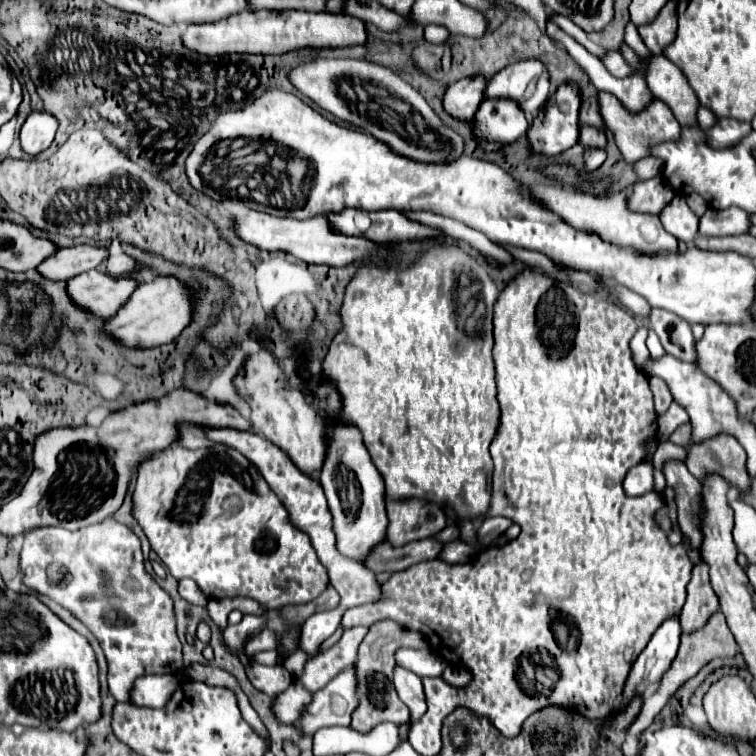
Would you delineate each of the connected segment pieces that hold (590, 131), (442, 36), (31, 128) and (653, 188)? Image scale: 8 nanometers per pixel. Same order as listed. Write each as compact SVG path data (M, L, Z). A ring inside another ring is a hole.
M585 126L579 132L579 146L583 146L583 148L605 148L605 144L607 144L605 134L593 126Z
M427 24L425 26L425 40L431 44L443 44L449 36L449 30L439 24Z
M45 110L31 112L21 128L21 148L29 156L43 152L53 142L57 126L59 126L59 120L53 114Z
M665 176L639 180L639 182L635 182L631 194L627 196L627 208L635 210L635 212L659 214L659 210L665 206L665 202L671 202L673 196L675 196L675 192L671 192Z

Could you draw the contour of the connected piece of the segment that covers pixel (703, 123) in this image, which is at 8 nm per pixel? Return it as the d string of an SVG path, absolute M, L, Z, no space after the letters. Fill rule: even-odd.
M699 108L697 118L699 118L699 126L701 126L703 130L709 130L711 126L715 126L715 124L719 122L719 118L715 118L715 114L713 114L709 108Z

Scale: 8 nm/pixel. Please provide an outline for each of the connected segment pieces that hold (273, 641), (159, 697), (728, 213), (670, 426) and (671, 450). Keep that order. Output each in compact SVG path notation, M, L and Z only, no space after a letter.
M265 628L245 644L245 654L247 654L247 658L251 658L255 652L271 650L271 648L277 648L277 636L275 636L275 632Z
M147 674L145 678L137 678L131 690L131 704L145 708L165 706L178 684L177 674Z
M709 208L699 218L699 236L735 236L749 230L749 214L741 208Z
M675 401L672 402L668 411L657 417L657 437L660 441L669 439L672 432L681 424L689 420L687 412Z
M661 442L659 448L657 448L657 452L655 452L653 464L657 468L661 468L667 458L681 458L681 460L685 460L685 448L683 446L675 446L673 442Z

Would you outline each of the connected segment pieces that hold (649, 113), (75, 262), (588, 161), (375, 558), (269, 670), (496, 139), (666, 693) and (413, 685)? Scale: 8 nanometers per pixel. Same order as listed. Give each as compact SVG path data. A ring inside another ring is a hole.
M605 90L597 92L597 100L599 100L599 112L605 122L605 128L613 134L613 140L627 162L635 162L643 156L649 156L651 147L657 146L661 142L673 142L681 134L681 128L679 128L675 116L671 114L671 108L665 102L661 102L659 98L653 98L651 104L647 104L639 112L627 110L617 96L613 96Z
M79 244L71 248L57 250L55 256L47 258L37 266L37 270L51 280L71 280L77 274L97 268L109 258L109 250L103 246Z
M585 150L585 172L595 172L605 162L605 150Z
M427 538L419 542L411 542L407 546L393 546L391 542L379 544L363 564L373 572L401 572L421 560L435 560L441 550L441 542Z
M251 662L251 668L247 668L247 676L251 678L253 686L261 690L267 696L277 696L293 682L291 674L285 670L285 666L261 666Z
M483 100L473 120L473 138L483 152L495 152L501 146L523 138L527 128L529 122L517 102Z
M713 618L707 622L707 626L703 626L703 630L697 630L695 634L687 634L687 636L681 636L681 644L679 644L679 652L677 652L677 658L673 660L671 668L667 670L667 674L661 678L659 686L655 686L655 690L651 692L651 696L643 696L643 706L641 706L641 712L637 716L637 720L631 724L631 734L639 738L639 734L653 722L653 718L661 712L661 708L669 702L671 694L689 678L693 678L699 668L703 664L707 664L709 660L713 658L733 658L737 652L737 644L735 644L735 638L731 634L731 630L727 626L713 626Z
M395 666L395 688L397 688L399 698L411 710L411 720L417 722L425 714L425 708L427 708L421 678L417 678L413 672L401 666Z

